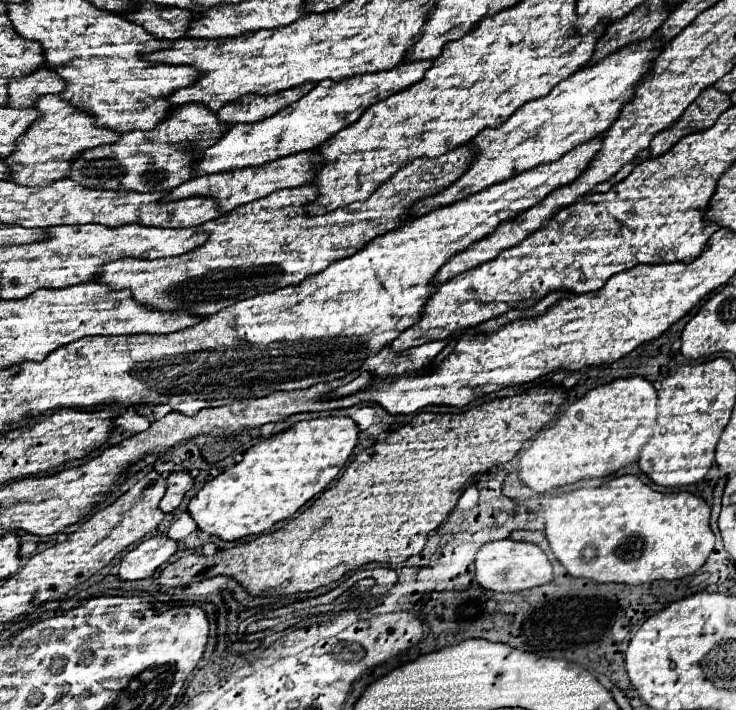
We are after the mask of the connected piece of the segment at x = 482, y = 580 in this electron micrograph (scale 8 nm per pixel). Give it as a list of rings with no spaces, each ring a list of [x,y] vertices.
[[[505,538],[505,540],[489,542],[477,552],[475,574],[477,574],[477,582],[487,590],[519,592],[519,590],[529,590],[535,586],[549,584],[553,580],[553,566],[539,546],[531,542],[515,542]]]

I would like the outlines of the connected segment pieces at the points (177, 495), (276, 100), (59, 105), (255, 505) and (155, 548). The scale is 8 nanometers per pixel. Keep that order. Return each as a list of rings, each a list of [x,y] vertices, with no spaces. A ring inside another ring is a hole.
[[[173,472],[167,478],[167,492],[165,492],[159,508],[163,512],[173,512],[181,504],[185,492],[191,488],[193,488],[193,478],[187,472]]]
[[[307,82],[297,88],[283,90],[281,94],[273,96],[263,96],[263,94],[245,94],[243,98],[225,104],[219,112],[217,118],[223,124],[235,124],[235,122],[259,122],[267,116],[273,116],[275,112],[291,106],[299,98],[303,98],[315,84]]]
[[[39,96],[39,100],[35,100],[35,108],[41,112],[41,120],[37,120],[37,124],[33,124],[21,140],[17,140],[15,152],[3,158],[3,162],[11,168],[11,180],[21,186],[47,186],[53,180],[65,178],[69,174],[69,162],[83,150],[99,144],[113,144],[117,140],[117,132],[95,126],[87,112],[77,110],[59,96]]]
[[[347,416],[303,420],[285,432],[249,448],[243,460],[207,482],[187,510],[199,530],[221,540],[263,534],[277,522],[291,518],[307,500],[323,492],[345,466],[357,446],[359,428]]]
[[[153,536],[143,540],[137,548],[129,550],[119,564],[121,580],[141,580],[151,576],[159,566],[163,566],[175,552],[179,544],[175,540],[165,540],[161,536]]]

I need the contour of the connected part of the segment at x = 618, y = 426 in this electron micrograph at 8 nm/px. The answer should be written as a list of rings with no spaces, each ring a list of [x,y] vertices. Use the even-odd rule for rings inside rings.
[[[643,376],[619,378],[597,386],[581,400],[561,412],[551,428],[545,428],[521,448],[519,478],[535,492],[547,492],[583,478],[615,474],[623,466],[639,460],[639,452],[657,420],[657,392]]]

